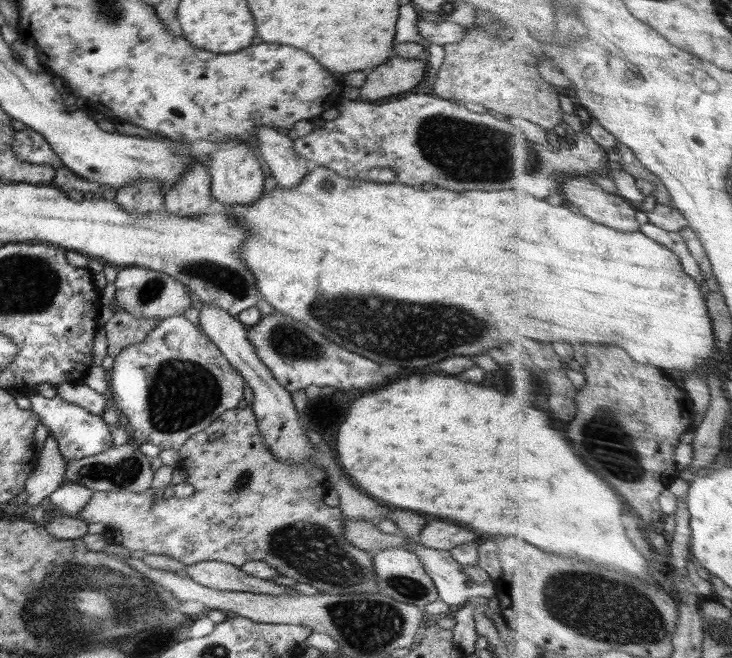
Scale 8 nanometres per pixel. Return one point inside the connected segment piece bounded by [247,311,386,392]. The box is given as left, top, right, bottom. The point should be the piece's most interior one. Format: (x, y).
(297, 355)

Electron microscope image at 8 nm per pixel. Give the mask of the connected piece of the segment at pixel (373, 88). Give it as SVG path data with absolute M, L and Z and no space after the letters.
M390 57L382 66L372 72L367 71L364 85L360 87L360 95L369 102L406 92L414 88L424 76L424 61Z

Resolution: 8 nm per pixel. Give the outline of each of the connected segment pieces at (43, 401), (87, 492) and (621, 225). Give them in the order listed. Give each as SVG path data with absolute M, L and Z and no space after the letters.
M38 392L28 394L31 409L40 417L41 423L47 428L48 434L54 437L58 451L66 460L80 460L86 456L100 454L113 446L111 428L104 422L103 414L88 412L82 406L70 404L62 397L46 398Z
M67 480L49 498L66 516L77 518L78 513L90 502L92 495L91 488Z
M589 177L570 178L566 180L562 192L574 206L580 206L588 218L596 218L596 222L616 230L640 232L643 225L636 218L637 206L621 195L606 192L591 181Z

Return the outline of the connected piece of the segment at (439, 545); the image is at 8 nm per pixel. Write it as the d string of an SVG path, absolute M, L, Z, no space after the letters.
M438 520L430 521L427 524L428 526L420 531L417 540L428 548L449 551L459 544L466 544L474 540L474 534L464 528L458 528L446 522L438 522Z

